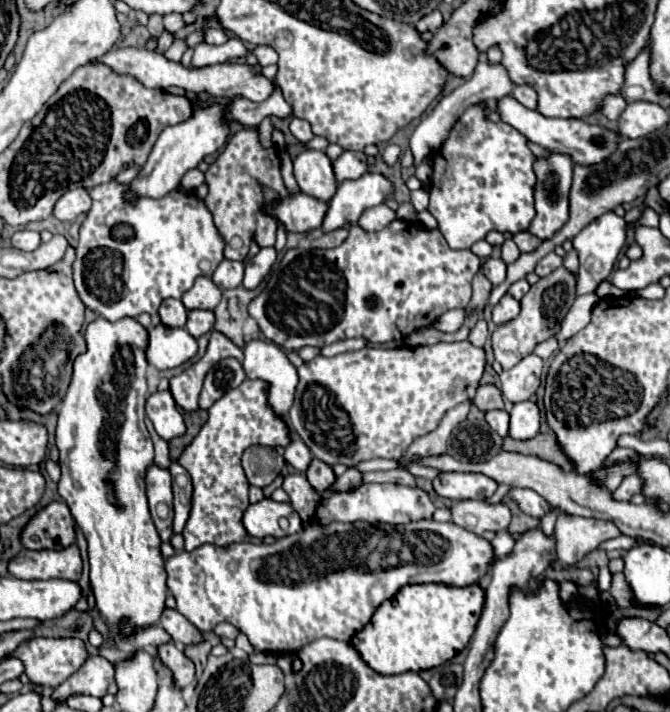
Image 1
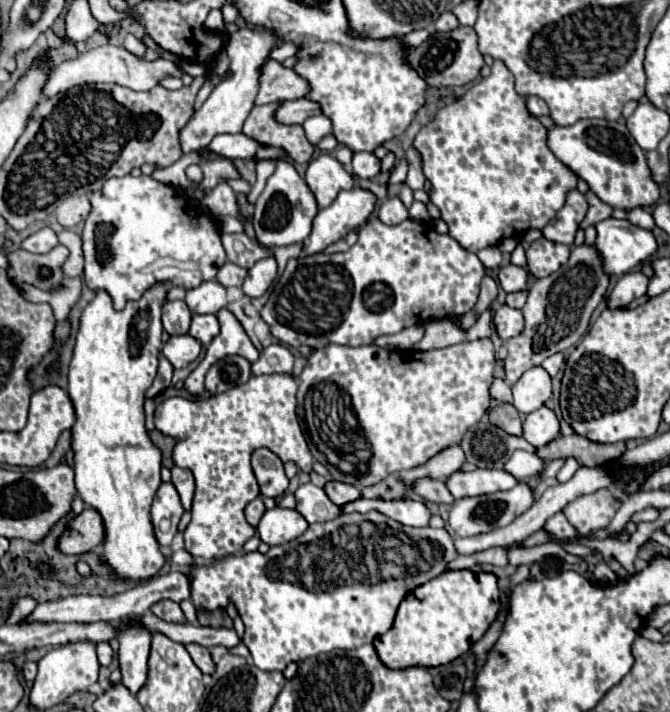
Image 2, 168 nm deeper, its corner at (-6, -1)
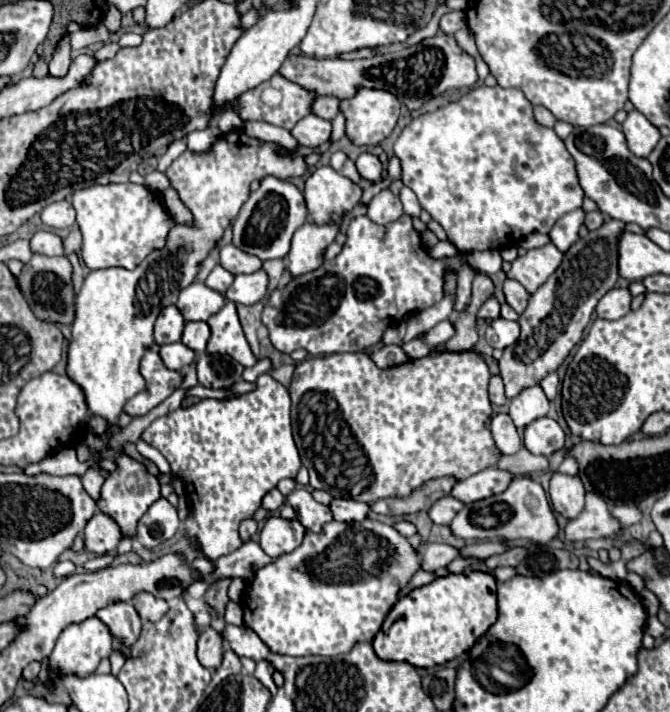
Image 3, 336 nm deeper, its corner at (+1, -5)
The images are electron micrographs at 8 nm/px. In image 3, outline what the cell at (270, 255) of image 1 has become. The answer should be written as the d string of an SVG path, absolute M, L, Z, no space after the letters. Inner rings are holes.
M258 269L248 275L238 275L230 289L226 291L226 297L234 303L242 305L254 305L264 299L268 287L268 275L264 269Z

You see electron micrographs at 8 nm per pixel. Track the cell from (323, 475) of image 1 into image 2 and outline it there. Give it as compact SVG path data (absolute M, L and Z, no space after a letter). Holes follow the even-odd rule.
M329 481L325 485L325 493L339 507L343 507L343 503L351 503L355 499L361 499L361 491L357 487L351 487L351 485L345 485L339 481Z

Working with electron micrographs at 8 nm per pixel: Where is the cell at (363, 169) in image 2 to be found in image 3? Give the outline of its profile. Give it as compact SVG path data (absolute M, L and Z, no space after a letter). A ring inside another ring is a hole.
M362 153L356 159L356 169L358 169L362 179L368 179L368 181L380 181L382 179L382 163L372 153Z

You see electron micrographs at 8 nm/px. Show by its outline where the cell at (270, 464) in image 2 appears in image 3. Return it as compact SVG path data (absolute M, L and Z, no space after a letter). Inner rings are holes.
M278 489L268 491L268 493L264 495L264 499L262 499L262 507L264 507L264 509L268 509L268 511L278 509L282 503L284 503L284 495L282 495Z

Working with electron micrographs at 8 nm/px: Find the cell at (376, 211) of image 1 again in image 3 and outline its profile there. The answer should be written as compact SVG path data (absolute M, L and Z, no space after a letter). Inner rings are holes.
M388 189L380 191L370 203L368 203L368 217L374 221L374 223L380 223L380 225L386 225L386 223L392 223L396 219L400 219L404 215L402 207L400 207L400 199L394 197Z

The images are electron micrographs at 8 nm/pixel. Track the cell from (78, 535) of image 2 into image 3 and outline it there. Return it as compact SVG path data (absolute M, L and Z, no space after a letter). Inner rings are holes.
M96 511L94 517L84 527L84 547L96 555L112 551L122 539L122 531L114 519Z

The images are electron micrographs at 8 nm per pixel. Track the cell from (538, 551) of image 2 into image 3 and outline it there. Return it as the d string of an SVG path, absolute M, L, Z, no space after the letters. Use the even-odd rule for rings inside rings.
M460 557L460 559L454 559L454 561L448 565L448 569L450 569L452 573L464 573L468 567L472 567L472 565L476 565L476 563L480 563L480 559Z

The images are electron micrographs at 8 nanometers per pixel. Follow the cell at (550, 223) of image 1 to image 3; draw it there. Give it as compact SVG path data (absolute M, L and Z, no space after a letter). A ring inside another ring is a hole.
M574 209L574 211L562 215L562 217L554 223L552 231L548 233L548 235L550 235L550 241L552 241L562 253L566 253L566 251L570 249L570 245L578 239L578 229L582 227L582 223L584 223L584 211L582 211L582 209Z

